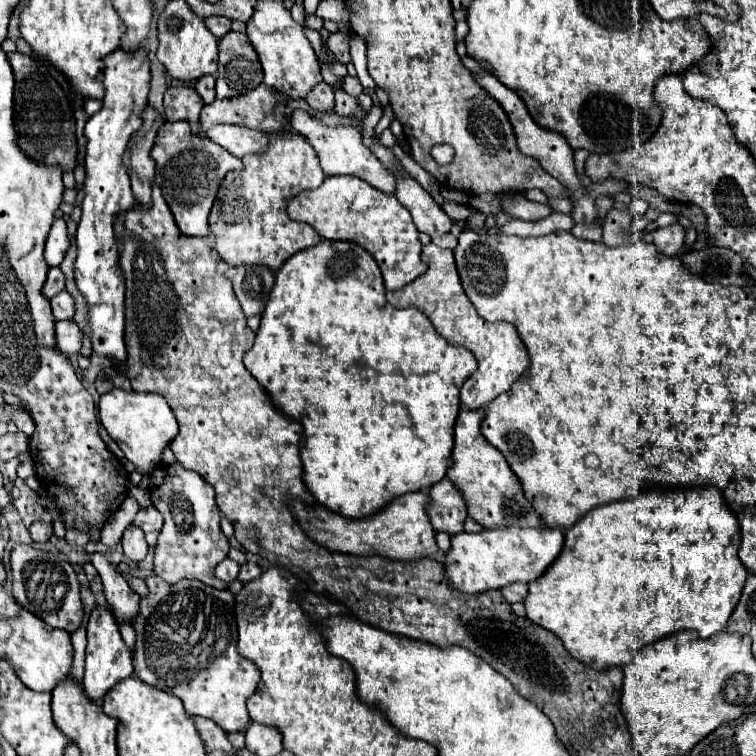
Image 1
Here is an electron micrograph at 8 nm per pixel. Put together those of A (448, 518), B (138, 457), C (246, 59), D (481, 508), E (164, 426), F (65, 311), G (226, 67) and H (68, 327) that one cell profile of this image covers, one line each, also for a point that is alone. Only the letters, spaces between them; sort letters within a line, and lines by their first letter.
A
B E
C G
D
F
H

